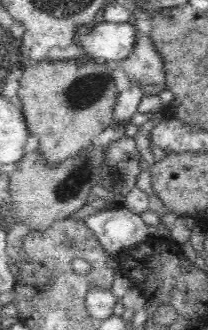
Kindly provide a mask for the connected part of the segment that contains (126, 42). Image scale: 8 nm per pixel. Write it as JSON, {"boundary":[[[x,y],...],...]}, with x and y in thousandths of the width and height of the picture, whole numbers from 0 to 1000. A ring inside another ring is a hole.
{"boundary":[[[620,67],[466,70],[423,100],[365,109],[370,130],[462,188],[591,182],[611,176],[659,133],[654,76]]]}

